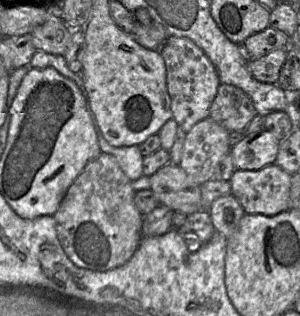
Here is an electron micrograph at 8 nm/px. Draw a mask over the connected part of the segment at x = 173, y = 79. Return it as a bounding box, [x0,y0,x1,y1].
[159,36,220,132]

